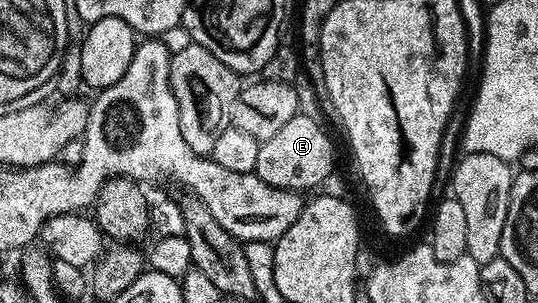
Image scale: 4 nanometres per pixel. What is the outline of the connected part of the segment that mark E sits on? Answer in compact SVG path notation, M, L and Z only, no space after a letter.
M297 113L294 119L290 119L290 123L284 124L275 135L270 135L270 139L260 142L254 172L263 181L270 183L270 187L305 191L304 189L312 189L315 185L322 184L332 173L332 141L328 138L327 131L314 118L307 117L306 113Z

